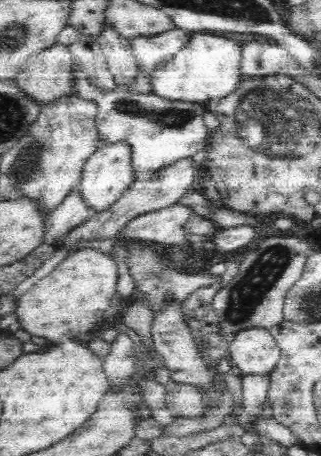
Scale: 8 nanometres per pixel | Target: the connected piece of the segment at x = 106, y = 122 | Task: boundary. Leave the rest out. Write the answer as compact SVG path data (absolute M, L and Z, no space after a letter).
M75 58L69 72L72 75L73 94L96 103L95 124L101 146L129 146L133 182L153 181L172 164L205 149L209 128L202 120L205 109L201 104L170 101L151 91L134 92L124 87L98 88L84 70L83 63Z

